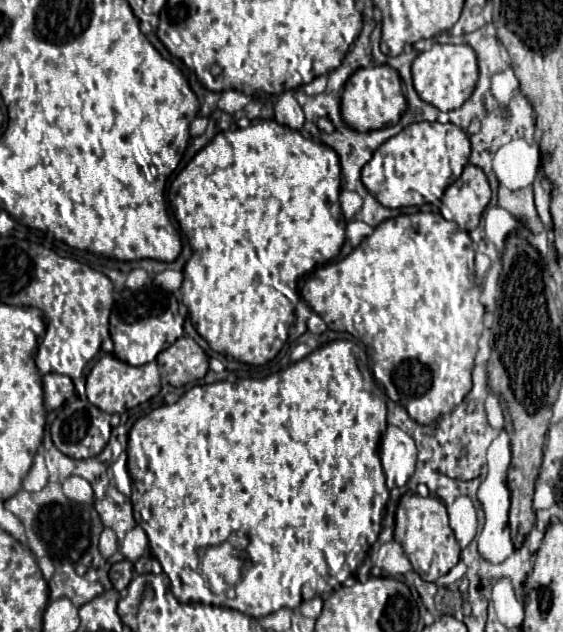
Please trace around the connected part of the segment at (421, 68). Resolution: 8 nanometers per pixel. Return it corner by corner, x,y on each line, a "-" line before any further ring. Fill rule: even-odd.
434,43
428,51
420,53
412,63
414,89
420,99
438,107
440,111
452,111
462,107
466,99
474,93
474,85
478,83
478,61
474,49
470,45
440,45

